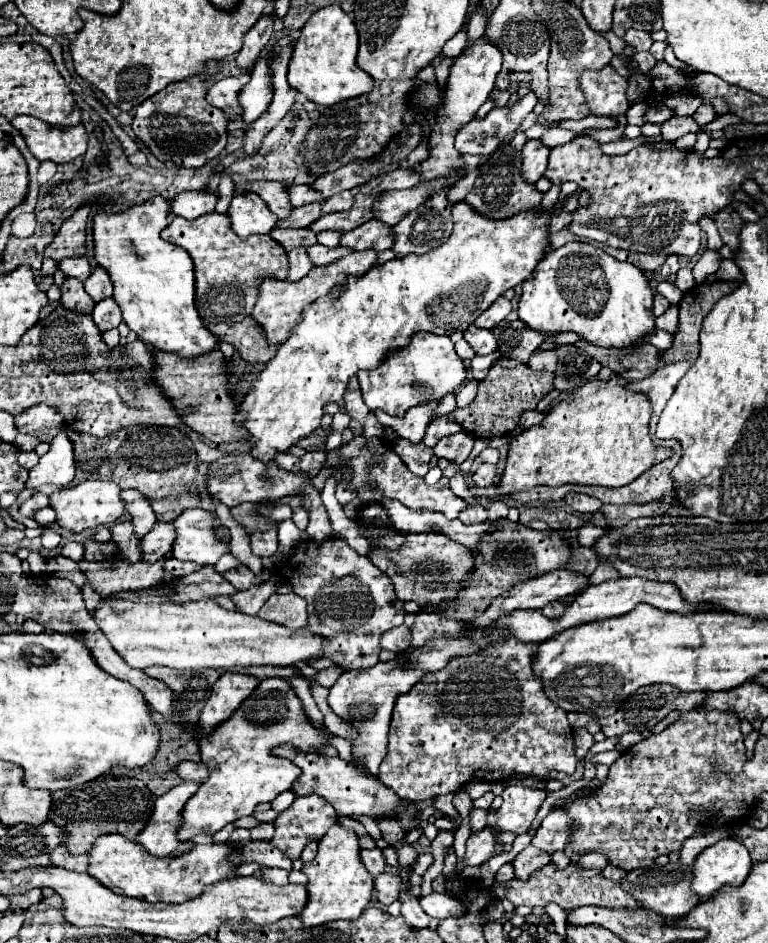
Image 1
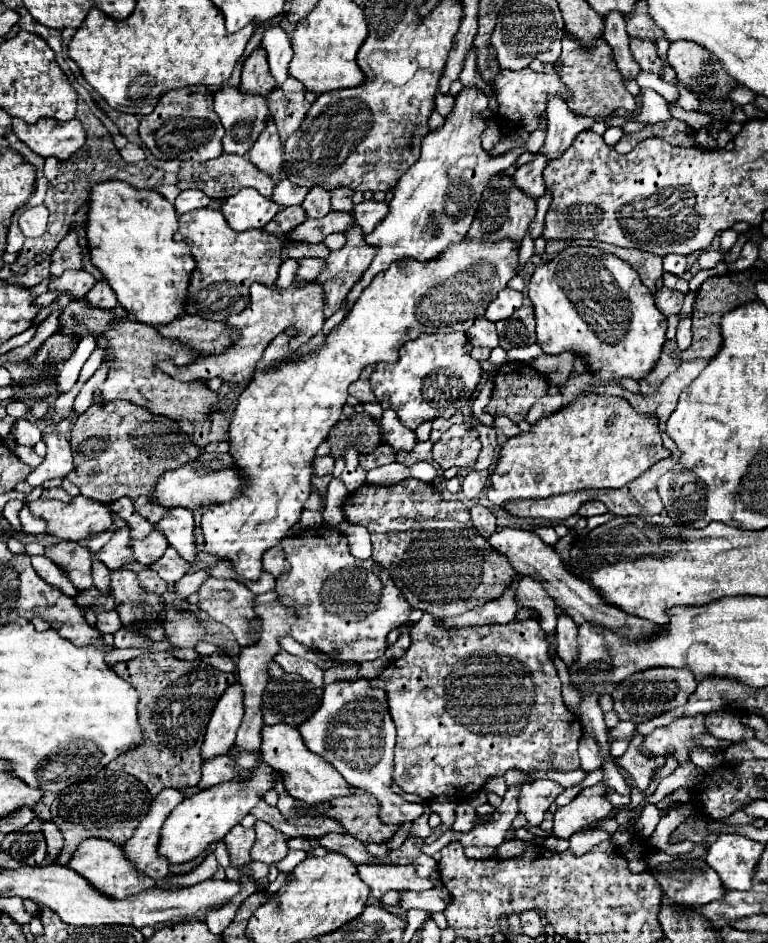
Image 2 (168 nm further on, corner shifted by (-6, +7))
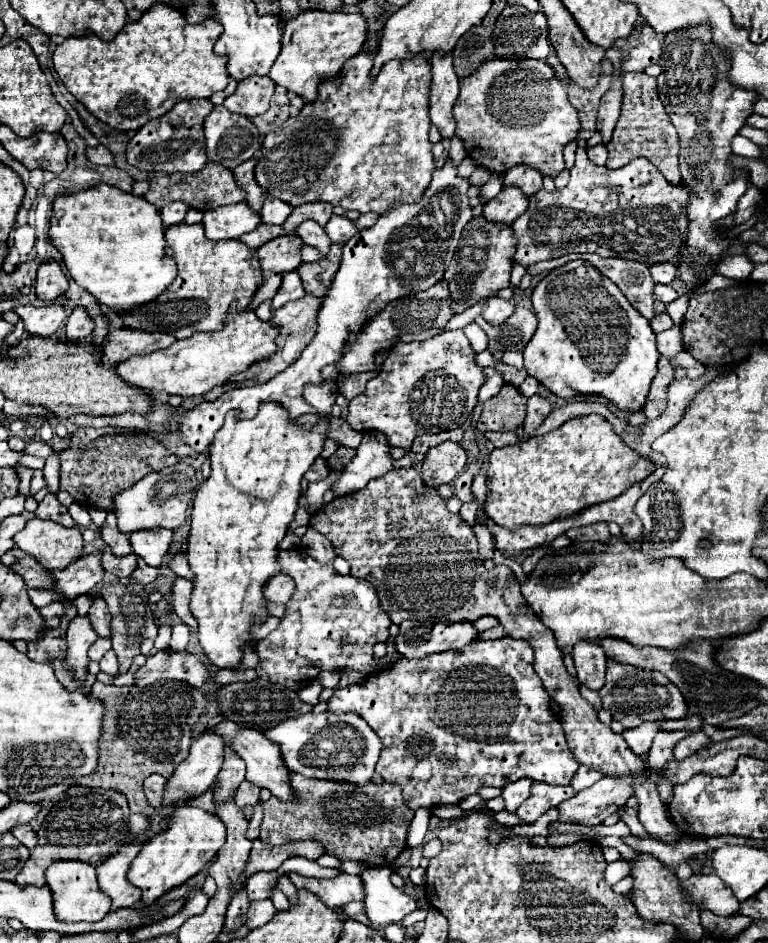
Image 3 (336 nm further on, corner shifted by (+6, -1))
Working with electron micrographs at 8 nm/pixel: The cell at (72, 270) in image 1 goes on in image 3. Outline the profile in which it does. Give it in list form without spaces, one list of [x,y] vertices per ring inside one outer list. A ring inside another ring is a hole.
[[[22,305],[14,311],[24,321],[24,329],[34,337],[52,337],[68,317],[66,309],[60,305],[44,305],[44,307]]]

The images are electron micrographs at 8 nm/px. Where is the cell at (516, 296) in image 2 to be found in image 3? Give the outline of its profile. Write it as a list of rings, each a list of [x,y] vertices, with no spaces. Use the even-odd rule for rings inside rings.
[[[492,297],[482,305],[482,317],[494,327],[504,323],[512,315],[512,311],[514,311],[514,305],[500,297]]]

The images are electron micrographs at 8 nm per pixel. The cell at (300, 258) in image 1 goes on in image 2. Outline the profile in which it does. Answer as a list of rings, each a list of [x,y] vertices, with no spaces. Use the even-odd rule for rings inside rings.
[[[284,259],[284,263],[282,263],[282,267],[280,267],[280,275],[278,275],[278,285],[280,287],[288,287],[288,283],[292,283],[294,281],[294,277],[296,277],[296,273],[298,273],[298,261],[296,259]]]

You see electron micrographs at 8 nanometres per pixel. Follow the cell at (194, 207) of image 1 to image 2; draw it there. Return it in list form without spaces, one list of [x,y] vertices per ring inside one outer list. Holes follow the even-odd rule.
[[[186,189],[186,191],[180,191],[180,195],[176,197],[176,211],[178,215],[182,213],[188,213],[188,211],[196,211],[196,209],[202,209],[202,207],[208,207],[210,203],[210,197],[204,195],[202,191],[198,189]]]

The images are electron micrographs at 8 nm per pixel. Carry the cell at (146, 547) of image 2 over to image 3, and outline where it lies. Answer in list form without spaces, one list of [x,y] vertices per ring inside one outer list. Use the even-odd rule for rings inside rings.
[[[102,547],[100,555],[102,555],[104,571],[114,573],[116,577],[130,577],[132,571],[136,569],[136,555],[134,553],[126,555],[126,557],[114,557],[112,551],[108,551],[108,547]]]

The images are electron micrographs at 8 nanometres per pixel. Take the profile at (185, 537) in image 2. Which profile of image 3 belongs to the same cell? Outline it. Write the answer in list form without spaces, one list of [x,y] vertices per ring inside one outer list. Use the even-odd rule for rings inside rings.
[[[158,527],[152,531],[140,531],[140,533],[136,531],[128,539],[130,539],[134,555],[144,559],[146,565],[160,567],[168,553],[170,543],[172,543],[172,535],[174,535],[172,531]]]

